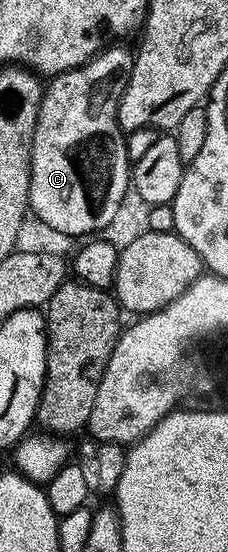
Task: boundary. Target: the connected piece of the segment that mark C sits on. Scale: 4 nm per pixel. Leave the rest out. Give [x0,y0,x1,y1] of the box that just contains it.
[29,47,134,238]

